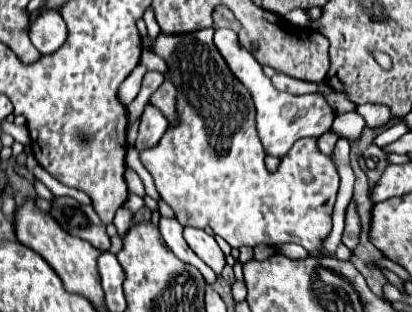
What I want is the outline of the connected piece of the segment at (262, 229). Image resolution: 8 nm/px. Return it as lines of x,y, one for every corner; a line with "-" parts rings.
202,29
198,33
178,37
158,37
156,53
168,63
170,79
178,89
178,115
182,121
174,129
168,129
168,133
154,149
142,151
140,161
154,177
160,197
172,207
176,219
184,227
210,227
214,235
220,235
224,241
228,241
230,247
236,249
242,245
278,247
284,243
298,243
308,251
310,257
320,259
324,257
322,243
332,231
332,209
340,183
336,167
326,155
333,154
338,137
325,133
318,138
318,147
325,155
318,151
316,139
296,141
290,153
282,157
278,171
270,173
265,165
267,153
258,141
256,113
254,103
250,101
250,93
246,93
242,83
236,81
230,69
226,69
222,55
212,43
212,33
212,29

